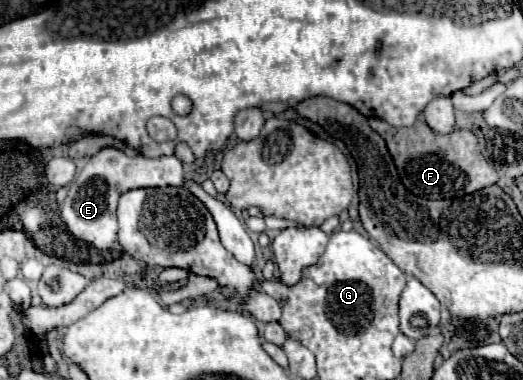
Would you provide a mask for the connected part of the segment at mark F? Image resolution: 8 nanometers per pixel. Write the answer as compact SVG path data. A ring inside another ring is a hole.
M419 117L413 127L393 127L383 119L369 119L369 125L385 139L389 153L397 165L399 177L413 195L425 199L453 199L453 181L455 197L463 197L489 187L499 179L497 171L481 155L477 137L471 131L457 129L449 135L437 135L429 129L423 117Z

